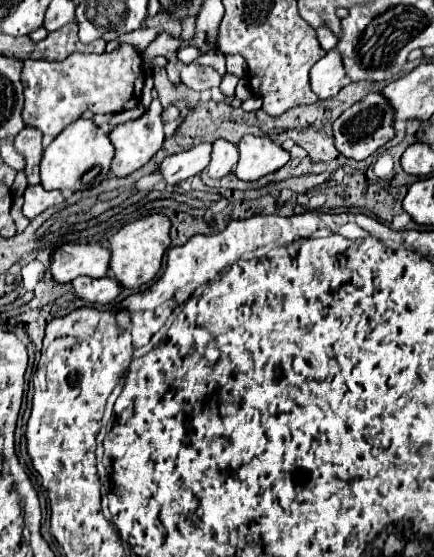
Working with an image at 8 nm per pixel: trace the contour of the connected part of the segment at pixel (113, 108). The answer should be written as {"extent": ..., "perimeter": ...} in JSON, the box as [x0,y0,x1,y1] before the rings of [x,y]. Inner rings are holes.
{"extent":[21,44,143,148],"perimeter":[[[121,44],[113,52],[105,54],[81,54],[73,52],[61,62],[47,60],[25,60],[21,72],[25,88],[25,104],[21,118],[25,126],[33,126],[43,132],[43,148],[53,136],[67,124],[77,120],[85,110],[93,114],[123,112],[139,104],[143,90],[143,58],[131,44]]]}

